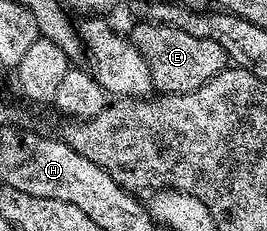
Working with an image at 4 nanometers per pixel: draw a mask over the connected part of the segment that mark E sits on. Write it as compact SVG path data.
M138 23L134 30L129 30L128 36L140 55L144 55L159 94L196 91L228 65L220 43L212 43L212 39L196 39L196 35L188 35L188 31L180 31L180 27Z

